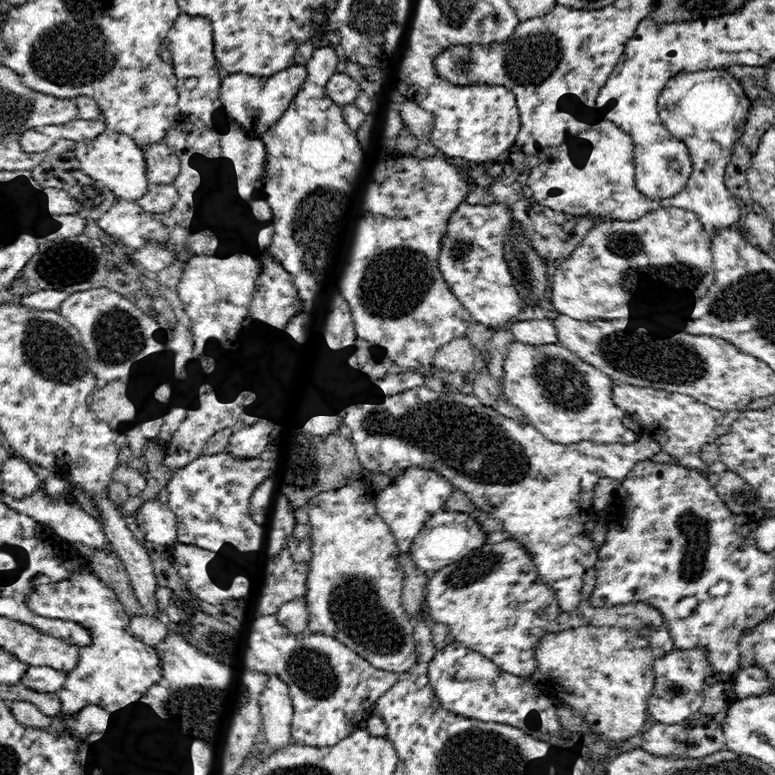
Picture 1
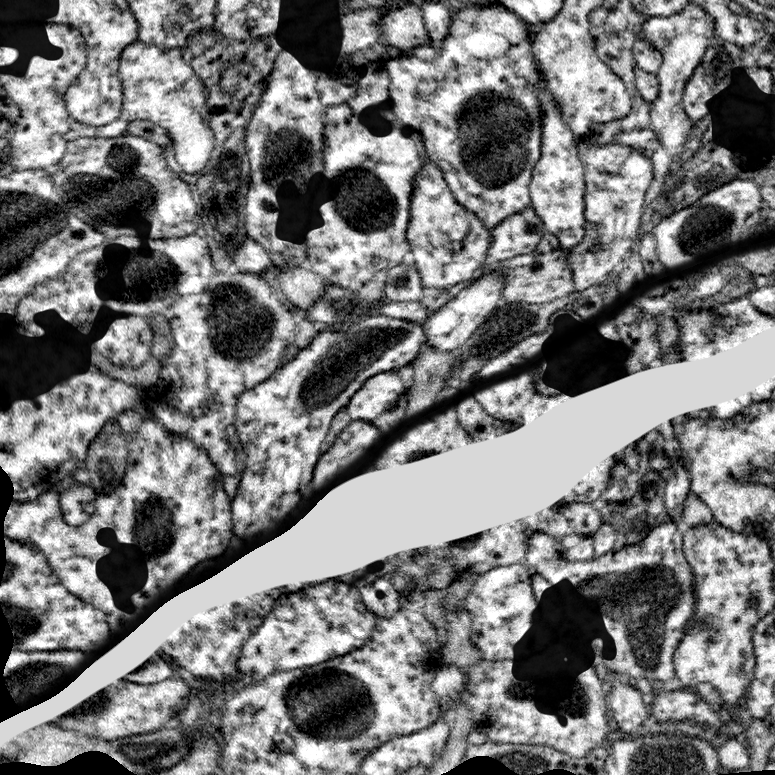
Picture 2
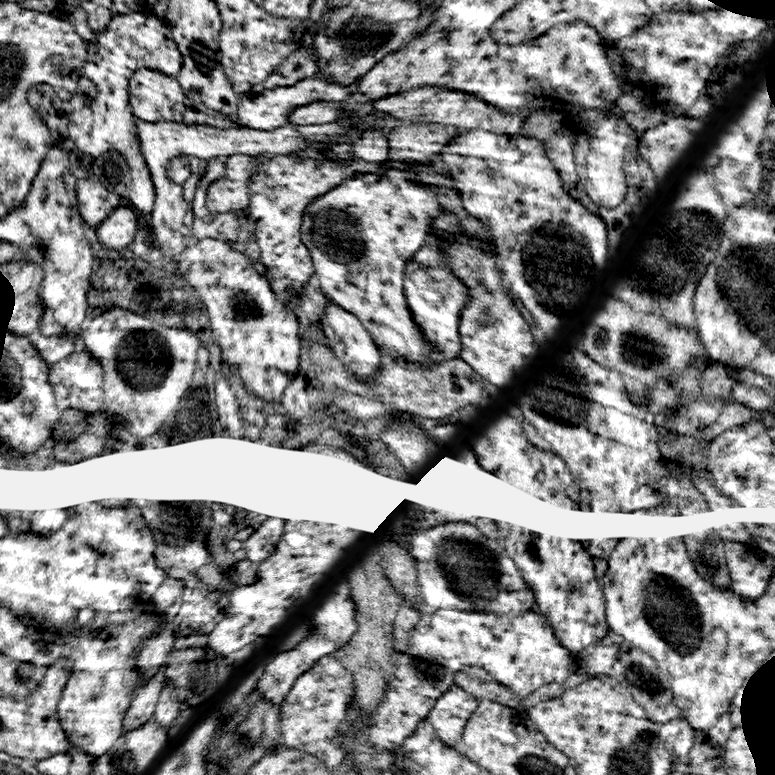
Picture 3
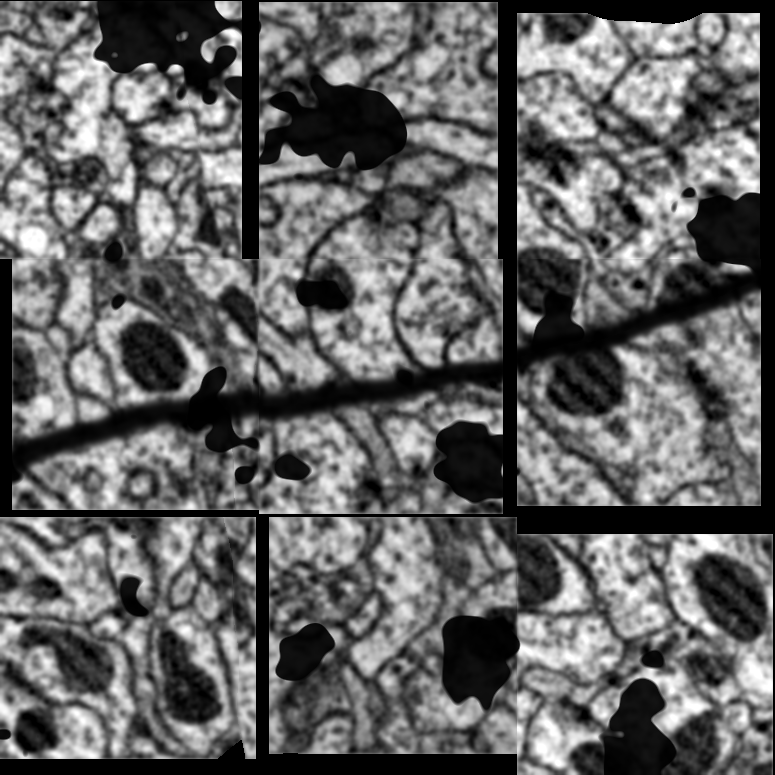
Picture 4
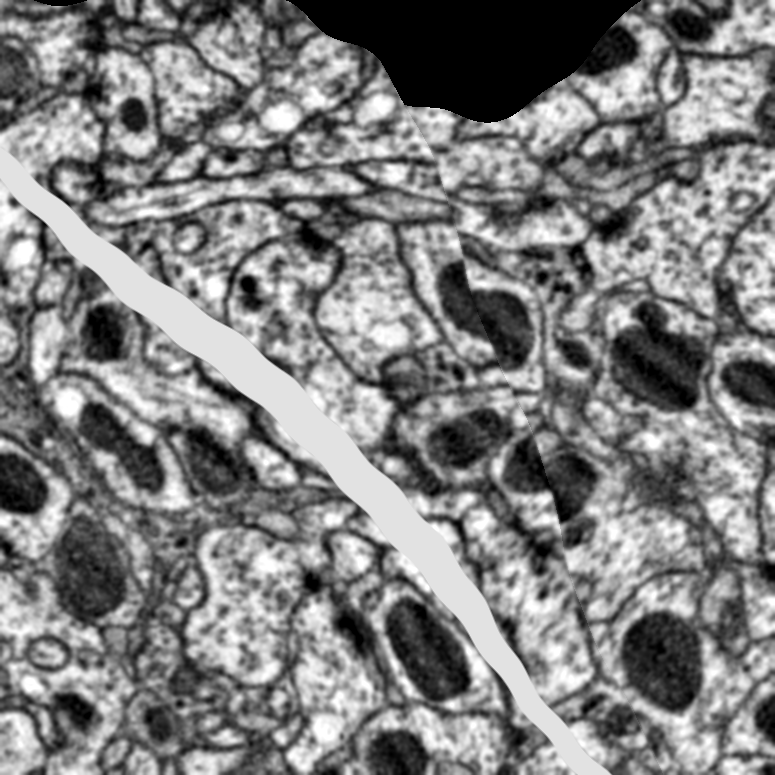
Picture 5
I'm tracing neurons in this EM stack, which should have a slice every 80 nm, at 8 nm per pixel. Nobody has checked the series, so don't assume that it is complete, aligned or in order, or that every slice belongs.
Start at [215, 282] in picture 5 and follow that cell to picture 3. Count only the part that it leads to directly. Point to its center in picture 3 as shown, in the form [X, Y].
[284, 183]

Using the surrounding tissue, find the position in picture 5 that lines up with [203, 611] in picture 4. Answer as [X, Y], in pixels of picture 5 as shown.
[133, 766]

